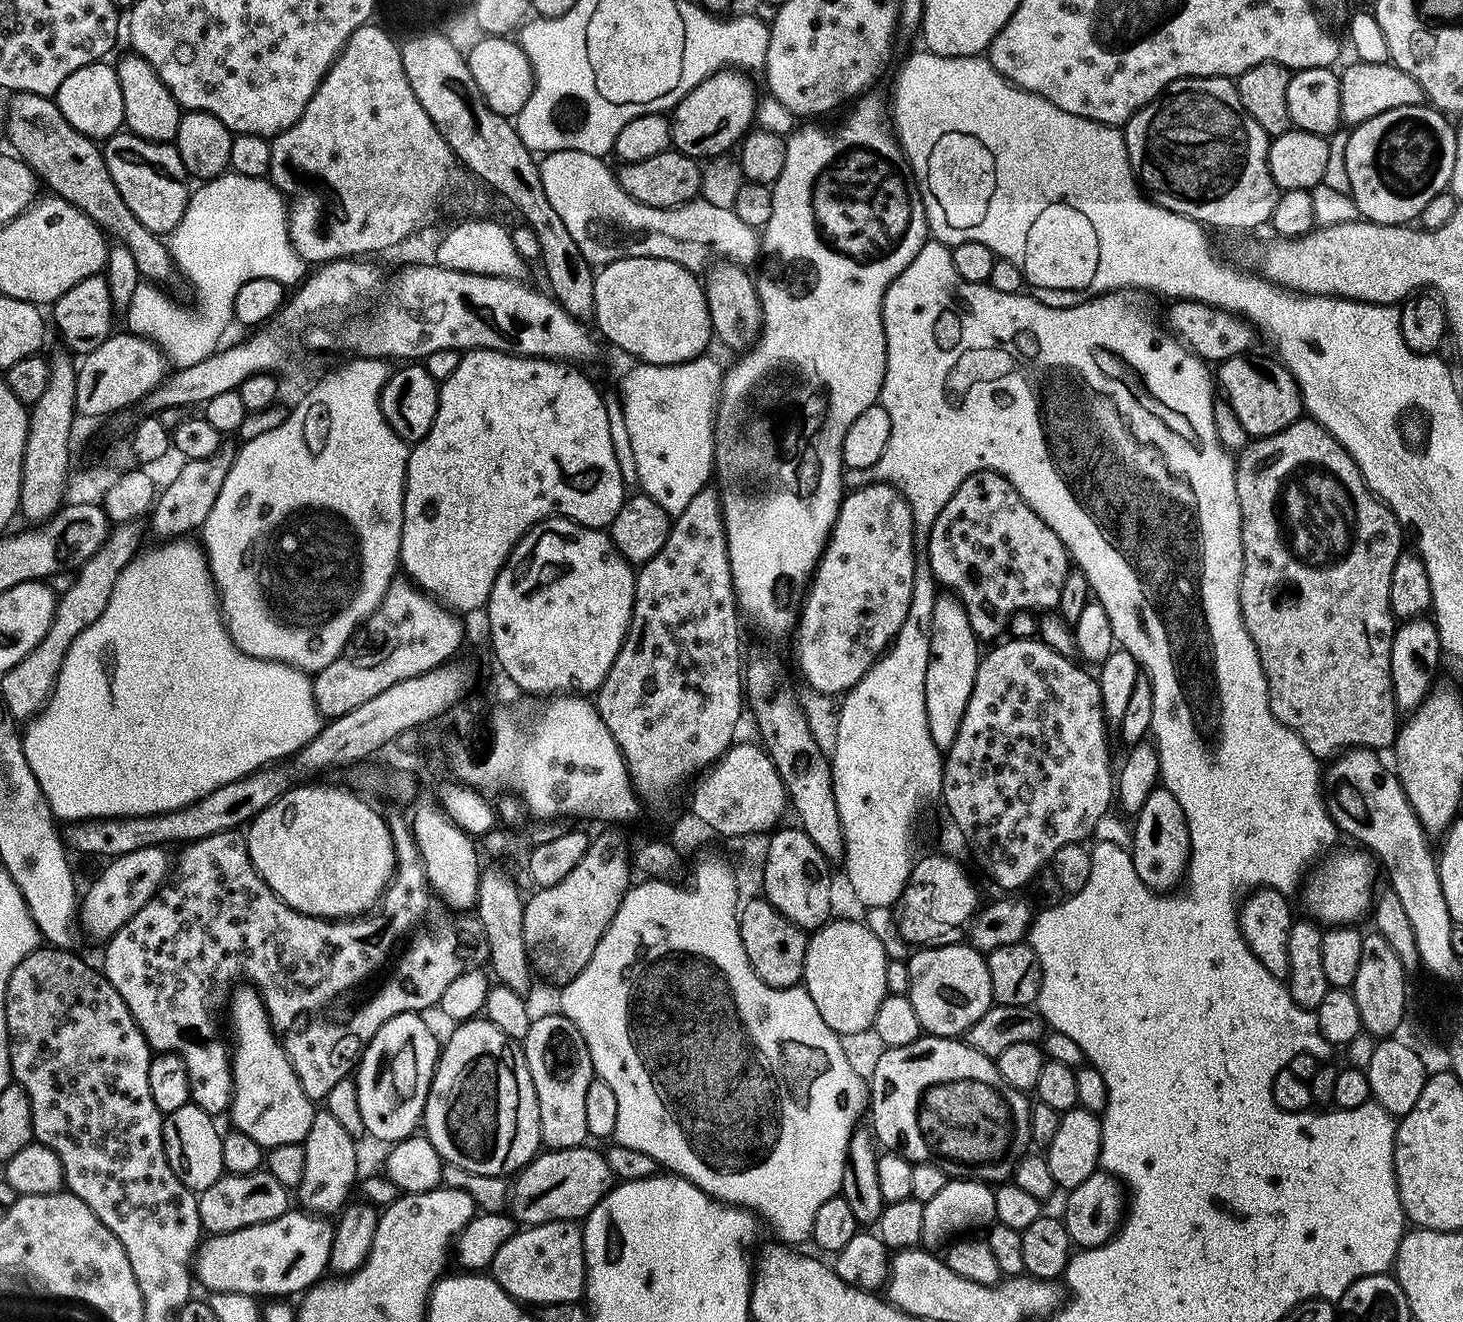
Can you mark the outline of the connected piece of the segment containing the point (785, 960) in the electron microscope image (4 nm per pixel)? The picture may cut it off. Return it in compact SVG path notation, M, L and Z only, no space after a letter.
M763 898L752 900L739 909L740 933L742 946L746 946L746 958L750 958L750 966L754 966L754 974L766 982L766 986L775 988L794 988L804 979L804 963L808 949L809 933L794 926L770 902Z

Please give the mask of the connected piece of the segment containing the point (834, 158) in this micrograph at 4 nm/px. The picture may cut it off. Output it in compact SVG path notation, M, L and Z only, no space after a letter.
M864 94L855 101L856 109L841 122L837 128L800 128L797 127L795 131L787 137L786 160L783 163L782 172L778 178L770 185L773 198L773 206L771 207L771 213L769 221L764 224L762 231L760 232L760 254L758 260L758 269L760 273L755 273L754 279L756 282L756 294L758 296L758 302L760 303L760 318L761 326L759 335L756 337L751 348L747 349L743 354L737 355L736 360L732 365L723 369L723 376L720 380L719 395L716 398L715 407L715 432L713 434L713 442L715 444L715 463L714 472L715 475L720 475L719 494L720 494L720 514L724 524L724 537L726 538L726 546L728 547L728 562L729 568L732 571L732 590L736 595L736 606L741 613L744 612L765 632L768 636L784 636L793 631L796 626L796 621L800 615L800 605L803 601L805 591L810 583L809 577L811 577L816 564L820 560L821 554L824 553L824 546L828 543L828 535L832 533L832 527L836 521L836 515L840 513L840 501L844 499L846 495L846 488L840 485L840 470L842 471L842 458L843 458L843 438L847 434L847 430L850 429L851 423L864 410L870 407L872 404L877 403L880 399L880 391L882 390L882 382L884 381L884 375L886 374L886 336L884 334L884 323L882 322L882 302L884 301L884 295L886 290L890 286L890 282L894 282L894 278L898 278L898 274L902 272L914 260L918 254L918 250L922 250L924 243L930 239L930 233L928 230L928 223L926 222L926 210L924 209L924 203L920 200L920 189L916 186L916 177L912 174L912 168L908 165L908 160L904 156L904 151L900 149L900 142L896 139L895 135L890 131L889 121L886 119L886 104L879 100L876 96L870 96L871 94Z

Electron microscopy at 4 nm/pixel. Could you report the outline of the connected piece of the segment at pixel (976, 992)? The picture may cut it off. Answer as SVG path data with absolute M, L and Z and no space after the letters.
M942 942L937 948L921 947L907 957L910 974L907 997L925 1033L956 1038L967 1033L968 1028L974 1026L982 1014L986 1014L994 1001L985 953L968 942L948 943L952 942Z

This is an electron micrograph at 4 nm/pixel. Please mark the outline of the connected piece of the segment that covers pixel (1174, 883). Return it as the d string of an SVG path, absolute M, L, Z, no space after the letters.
M1157 786L1142 802L1142 810L1135 813L1136 829L1132 832L1130 851L1134 870L1138 870L1138 878L1146 882L1146 886L1154 892L1171 893L1181 887L1188 871L1188 857L1192 855L1192 843L1188 833L1186 814L1174 798L1167 786Z

